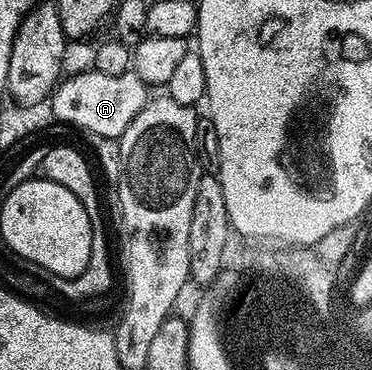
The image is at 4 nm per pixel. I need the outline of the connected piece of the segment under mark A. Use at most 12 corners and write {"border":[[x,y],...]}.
{"border":[[95,69],[50,96],[60,123],[119,140],[150,98],[134,73]]}

